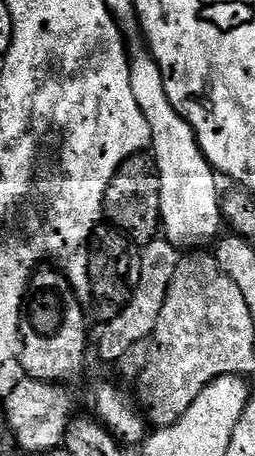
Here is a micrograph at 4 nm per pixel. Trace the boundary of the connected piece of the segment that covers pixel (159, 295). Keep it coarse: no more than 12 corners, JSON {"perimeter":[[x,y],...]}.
{"perimeter":[[141,248],[139,286],[104,325],[101,356],[123,358],[156,330],[179,249]]}

